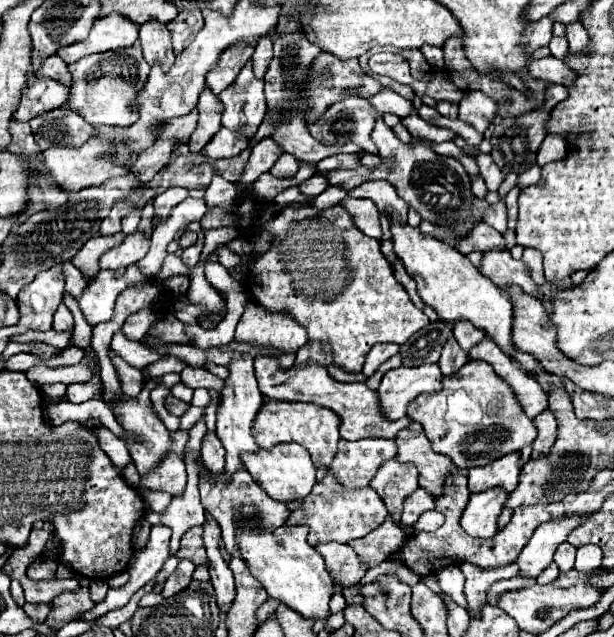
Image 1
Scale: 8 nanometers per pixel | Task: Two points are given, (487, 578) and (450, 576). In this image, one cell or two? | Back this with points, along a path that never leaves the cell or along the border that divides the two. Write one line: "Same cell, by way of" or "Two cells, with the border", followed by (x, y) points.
Two cells, with the border (460, 566), (460, 570), (462, 571), (462, 574), (465, 578), (465, 586), (463, 593), (467, 602), (466, 607)

